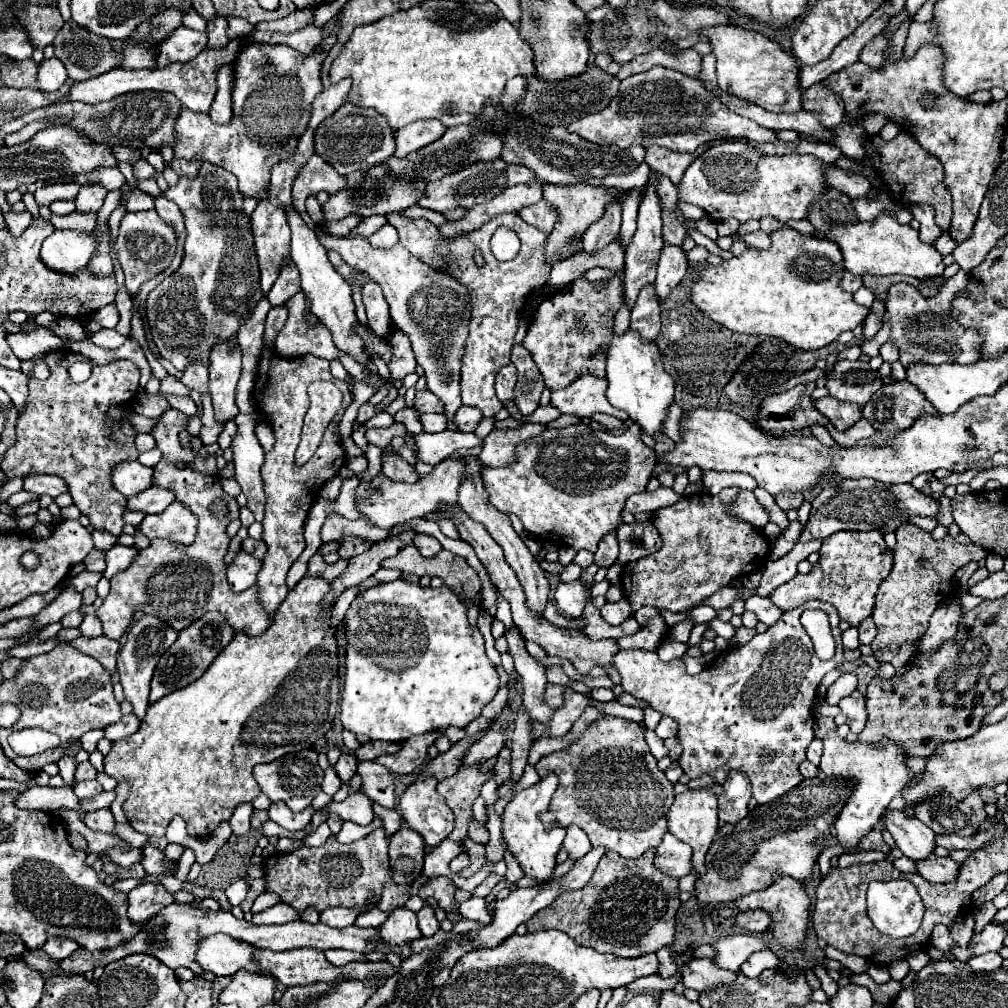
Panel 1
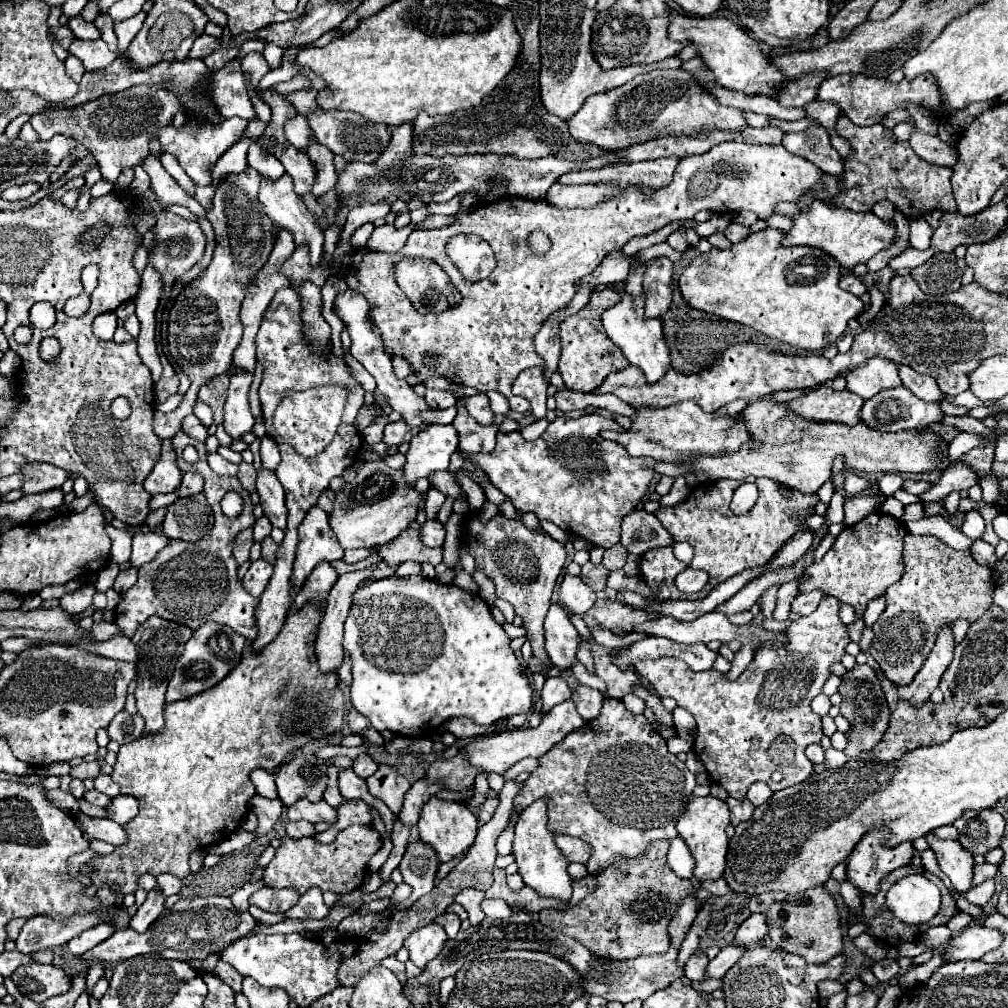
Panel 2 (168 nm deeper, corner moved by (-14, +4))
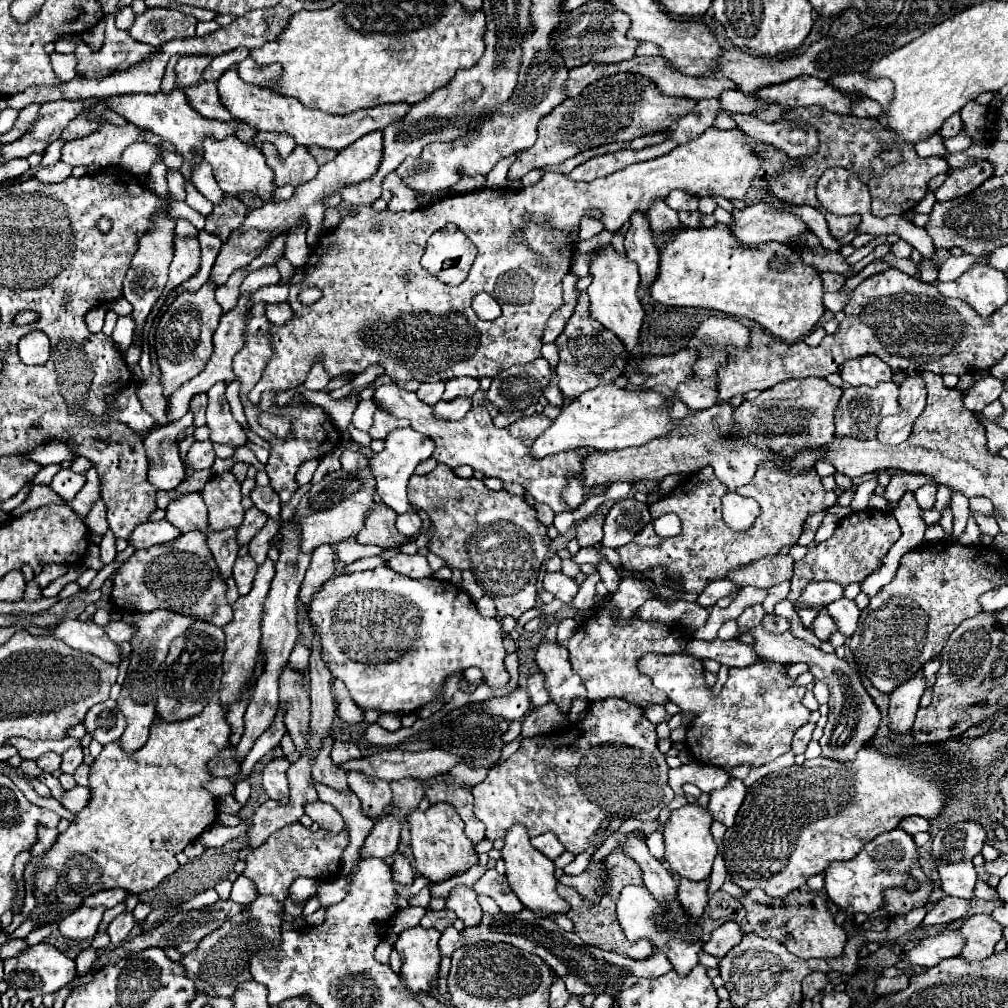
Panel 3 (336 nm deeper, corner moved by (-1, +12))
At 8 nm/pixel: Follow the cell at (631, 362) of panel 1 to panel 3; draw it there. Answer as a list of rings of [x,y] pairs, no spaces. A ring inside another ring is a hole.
[[[611,243],[597,245],[593,251],[589,251],[589,275],[593,277],[591,285],[587,287],[587,295],[591,299],[591,317],[599,321],[605,329],[613,331],[627,351],[631,351],[637,345],[637,333],[641,329],[645,311],[637,297],[639,287],[639,273],[637,265],[629,261],[625,255],[619,255]]]

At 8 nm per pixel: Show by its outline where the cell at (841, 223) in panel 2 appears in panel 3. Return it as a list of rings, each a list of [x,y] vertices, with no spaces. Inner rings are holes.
[[[763,203],[749,205],[743,211],[731,211],[731,217],[733,221],[729,223],[729,229],[743,245],[757,245],[767,241],[787,243],[807,231],[805,223],[795,215]]]

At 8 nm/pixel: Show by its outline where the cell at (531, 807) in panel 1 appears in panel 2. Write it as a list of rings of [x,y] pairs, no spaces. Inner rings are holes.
[[[546,799],[534,801],[526,807],[516,821],[516,837],[514,837],[514,859],[518,863],[518,873],[524,883],[532,887],[540,897],[554,897],[560,901],[568,901],[572,895],[572,877],[568,875],[568,859],[558,851],[554,843],[554,831],[546,827]]]

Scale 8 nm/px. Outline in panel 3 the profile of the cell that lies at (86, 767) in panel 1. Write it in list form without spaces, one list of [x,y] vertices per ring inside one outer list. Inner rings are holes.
[[[49,751],[49,753],[43,753],[41,757],[37,757],[37,759],[35,759],[35,763],[37,763],[37,767],[39,767],[41,771],[53,773],[53,771],[55,771],[55,769],[59,769],[59,765],[61,765],[61,755],[57,755],[57,753]]]

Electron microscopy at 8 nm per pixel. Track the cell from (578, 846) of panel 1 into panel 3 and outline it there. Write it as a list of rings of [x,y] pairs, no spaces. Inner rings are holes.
[[[543,833],[539,837],[533,837],[531,839],[531,845],[535,849],[539,849],[549,859],[555,859],[557,855],[561,855],[565,851],[565,847],[559,843],[559,839],[553,833]]]

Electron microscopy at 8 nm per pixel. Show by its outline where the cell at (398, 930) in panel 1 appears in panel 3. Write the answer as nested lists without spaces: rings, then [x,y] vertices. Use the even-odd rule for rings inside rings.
[[[411,927],[403,931],[395,943],[395,951],[403,959],[401,977],[411,993],[429,993],[439,985],[439,937],[437,929]]]

